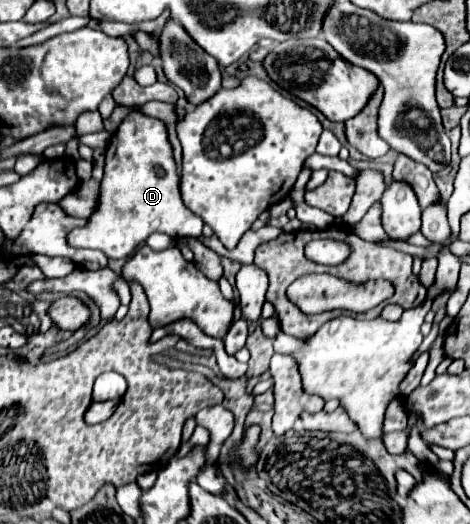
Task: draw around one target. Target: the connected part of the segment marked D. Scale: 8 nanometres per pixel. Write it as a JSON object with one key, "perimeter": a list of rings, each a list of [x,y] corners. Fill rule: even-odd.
{"perimeter":[[[138,108],[130,110],[122,124],[118,126],[116,134],[110,140],[110,146],[106,150],[106,174],[100,188],[100,202],[96,212],[90,216],[88,224],[84,228],[74,228],[68,232],[66,240],[74,248],[94,248],[104,252],[108,258],[128,258],[152,232],[164,232],[178,238],[196,238],[202,234],[202,218],[192,214],[182,198],[180,198],[180,186],[176,176],[176,162],[172,156],[172,144],[168,140],[168,128],[162,120],[142,114]]]}

